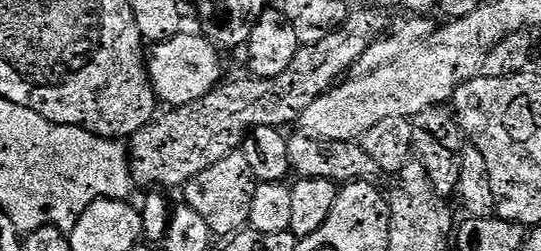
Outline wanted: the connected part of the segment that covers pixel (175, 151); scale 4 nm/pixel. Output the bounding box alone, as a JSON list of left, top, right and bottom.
[129,30,347,189]

